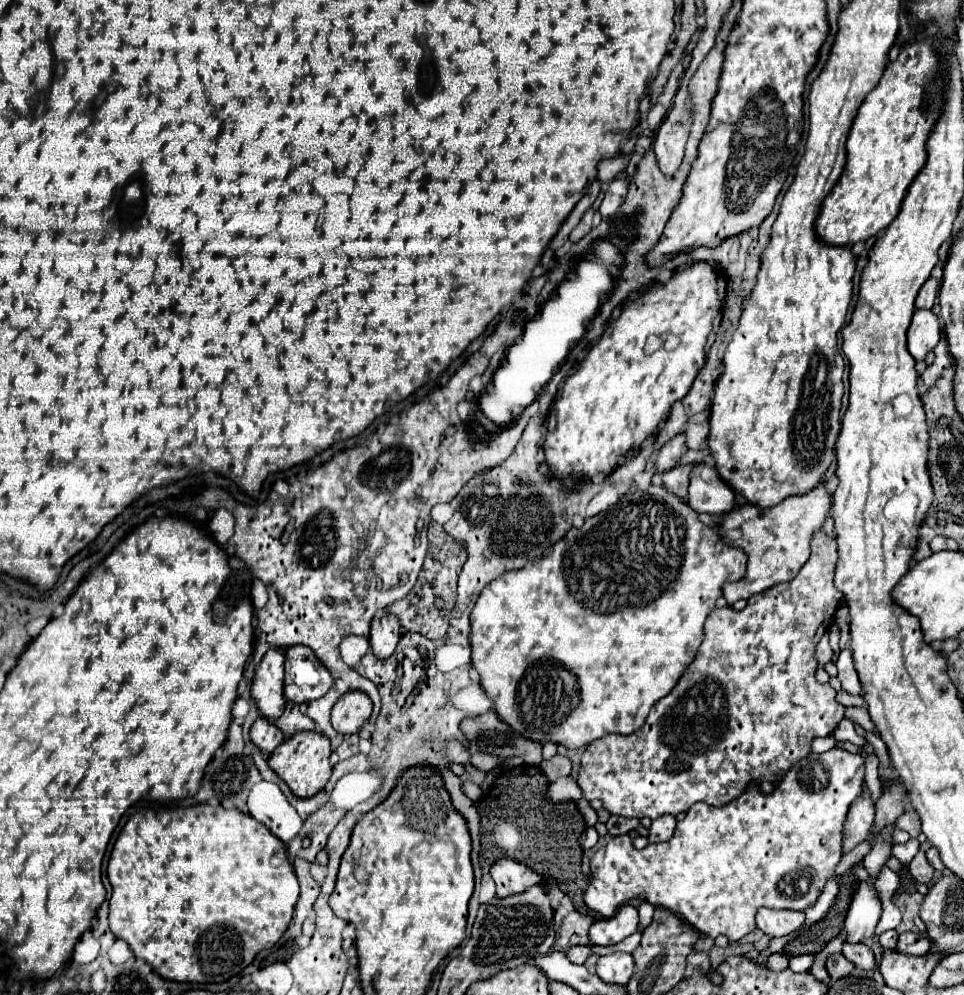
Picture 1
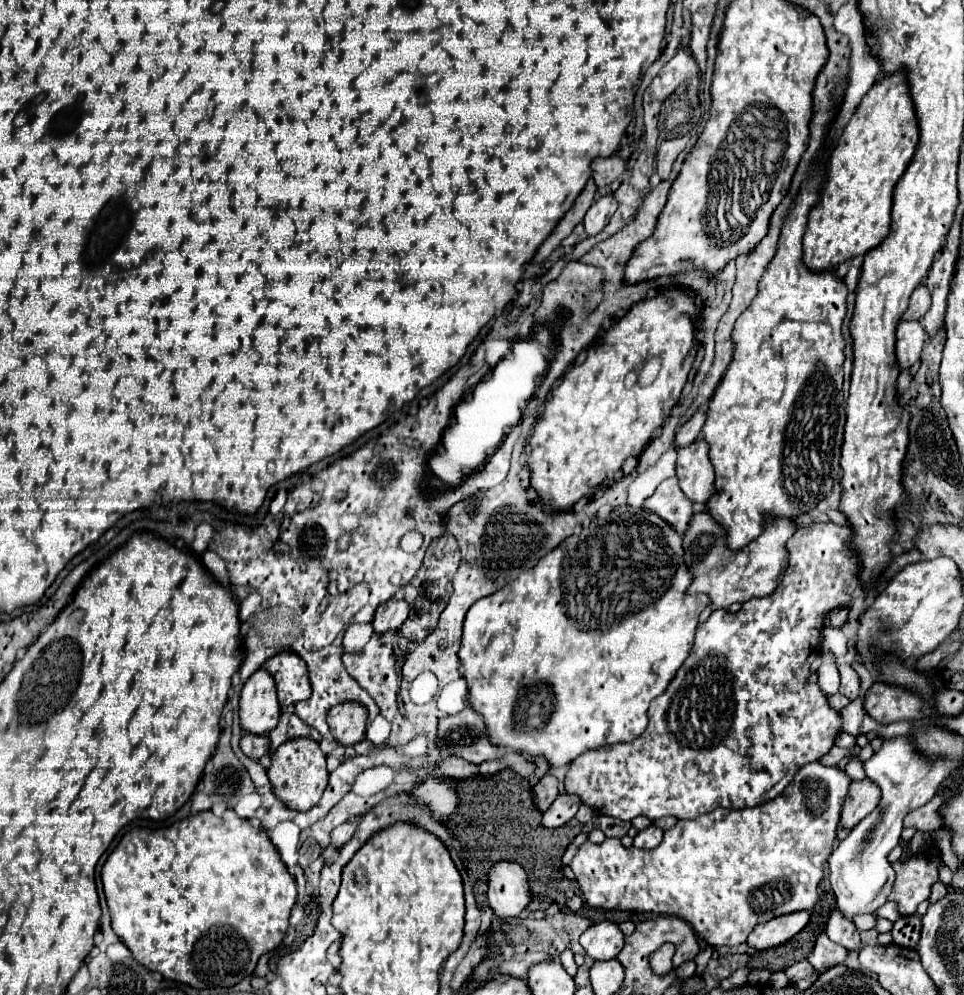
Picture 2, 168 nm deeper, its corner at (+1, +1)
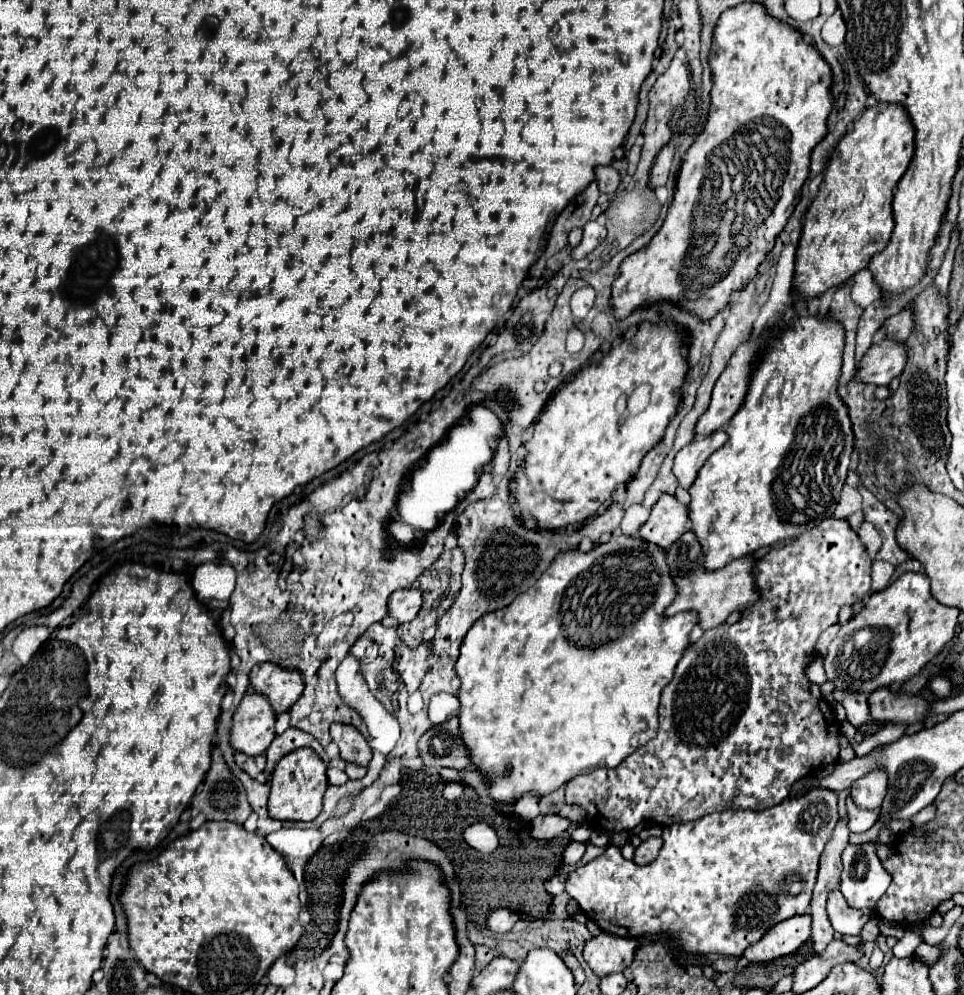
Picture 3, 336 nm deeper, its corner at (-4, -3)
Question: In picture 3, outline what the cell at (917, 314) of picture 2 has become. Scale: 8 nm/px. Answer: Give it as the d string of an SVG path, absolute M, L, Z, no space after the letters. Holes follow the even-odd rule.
M901 310L899 314L887 318L883 322L883 330L887 338L893 338L897 342L905 342L913 328L913 310Z

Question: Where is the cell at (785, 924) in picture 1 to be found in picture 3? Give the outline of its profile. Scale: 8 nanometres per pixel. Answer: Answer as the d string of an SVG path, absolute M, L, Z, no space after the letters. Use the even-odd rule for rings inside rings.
M807 914L779 922L779 926L773 926L757 944L751 946L751 950L745 952L745 958L749 962L769 962L793 954L809 940L811 922L811 916Z

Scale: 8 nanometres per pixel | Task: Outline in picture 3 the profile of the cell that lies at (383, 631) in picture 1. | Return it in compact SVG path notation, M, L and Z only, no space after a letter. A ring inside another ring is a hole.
M411 586L411 588L401 588L395 594L391 594L389 598L389 614L399 622L411 622L411 618L415 618L415 614L421 608L421 590Z

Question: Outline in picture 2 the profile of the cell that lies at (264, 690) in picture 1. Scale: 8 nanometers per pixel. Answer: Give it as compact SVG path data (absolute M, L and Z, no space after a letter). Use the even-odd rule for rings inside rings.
M256 670L240 694L240 724L244 732L268 734L280 720L282 708L274 690L274 678L266 670Z

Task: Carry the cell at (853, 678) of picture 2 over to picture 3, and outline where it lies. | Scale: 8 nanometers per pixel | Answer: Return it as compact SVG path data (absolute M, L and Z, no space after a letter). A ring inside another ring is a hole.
M845 694L841 700L845 712L847 712L847 722L851 722L855 728L865 724L869 720L869 706L867 706L867 694Z

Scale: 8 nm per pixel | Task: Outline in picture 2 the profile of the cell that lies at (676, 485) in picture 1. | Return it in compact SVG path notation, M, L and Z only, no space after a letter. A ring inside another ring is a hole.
M676 476L660 482L656 492L644 502L644 508L656 512L678 532L684 532L686 526L690 526L690 518L694 516L692 502L682 494Z

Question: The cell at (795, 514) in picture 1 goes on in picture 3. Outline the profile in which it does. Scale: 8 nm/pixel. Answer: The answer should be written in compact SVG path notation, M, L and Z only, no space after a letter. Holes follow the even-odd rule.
M685 532L675 544L671 544L671 548L665 554L667 566L671 568L671 578L677 586L677 596L671 602L671 606L667 606L665 616L675 616L677 612L693 610L699 614L699 626L703 630L709 630L723 624L731 612L743 612L747 606L753 606L759 600L759 594L755 592L751 578L751 570L755 566L755 560L751 556L739 558L731 562L727 568L707 572L701 564L701 550L693 532Z

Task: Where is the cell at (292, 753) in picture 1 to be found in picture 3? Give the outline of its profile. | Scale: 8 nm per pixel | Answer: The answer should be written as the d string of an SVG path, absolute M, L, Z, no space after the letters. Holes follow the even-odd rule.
M299 748L287 756L283 756L273 774L271 774L271 796L269 796L269 814L275 820L291 820L291 822L311 822L321 812L323 794L327 788L323 760L311 748Z

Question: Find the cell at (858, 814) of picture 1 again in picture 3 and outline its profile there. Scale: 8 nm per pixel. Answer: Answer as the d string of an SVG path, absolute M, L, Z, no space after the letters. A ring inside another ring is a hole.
M873 770L871 774L865 774L851 786L853 802L865 810L879 808L885 794L887 794L887 774L883 774L883 770Z

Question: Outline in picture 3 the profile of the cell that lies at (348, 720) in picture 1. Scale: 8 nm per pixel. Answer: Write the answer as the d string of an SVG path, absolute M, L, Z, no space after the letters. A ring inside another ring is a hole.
M331 724L331 738L341 750L341 758L345 762L353 762L357 766L369 766L371 762L371 748L367 746L367 740L347 724Z

